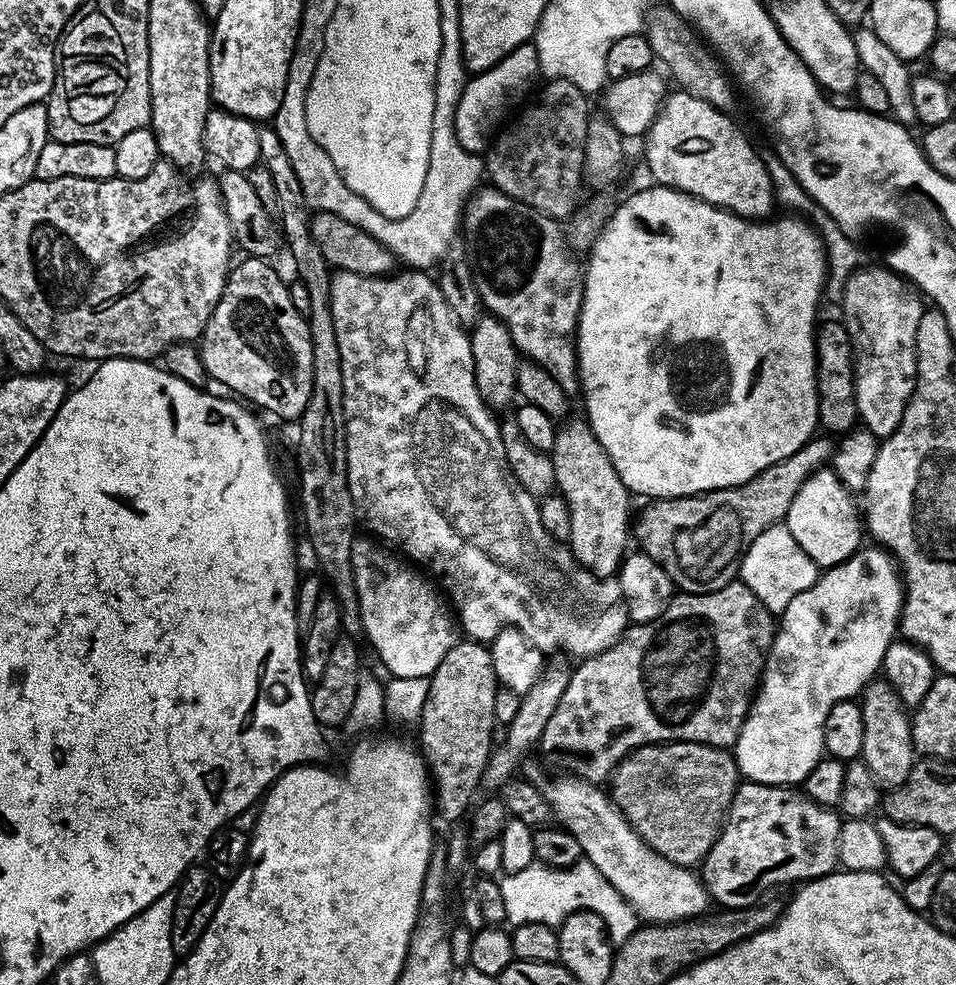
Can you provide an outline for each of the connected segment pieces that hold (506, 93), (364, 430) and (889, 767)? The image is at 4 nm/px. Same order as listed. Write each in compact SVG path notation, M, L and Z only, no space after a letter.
M532 42L515 48L506 54L506 58L490 66L490 70L475 73L465 83L460 101L456 104L456 137L462 147L467 152L483 153L493 143L501 125L509 119L508 111L512 104L518 103L541 76L536 46Z
M336 270L333 271L330 282L330 306L334 314L334 330L338 334L338 354L342 354L348 485L357 521L363 527L365 524L373 532L369 532L373 537L381 541L389 540L389 542L384 542L391 545L393 549L401 548L401 550L396 550L403 553L409 561L417 560L417 562L412 562L419 565L421 569L429 568L436 575L435 583L443 589L446 596L446 591L448 591L447 599L458 617L459 625L463 631L464 628L468 631L465 633L471 639L490 642L503 628L514 626L519 632L526 634L526 638L534 642L534 646L538 646L545 654L551 654L556 647L568 647L576 658L597 656L600 652L605 652L609 646L619 640L624 629L630 624L628 608L624 604L619 579L601 578L595 576L590 570L581 568L572 557L571 548L553 540L552 535L544 529L537 497L530 495L520 485L518 478L512 476L510 466L506 462L506 450L502 446L497 417L492 417L495 416L493 409L489 408L478 394L478 386L474 382L474 358L470 354L469 333L452 315L446 298L442 298L439 283L433 277L431 280L428 274L420 270L404 271L408 272L402 273L401 271L399 274L386 276L363 276Z
M873 679L862 693L862 759L870 770L874 770L874 778L878 778L881 789L891 790L902 786L910 774L918 753L912 747L912 722L904 703L887 680Z

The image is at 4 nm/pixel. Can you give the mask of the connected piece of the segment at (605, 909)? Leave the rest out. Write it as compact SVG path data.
M581 858L577 864L569 868L551 868L539 862L533 862L524 870L505 875L500 880L502 898L506 901L507 923L515 926L526 922L542 922L559 926L570 914L575 912L593 912L602 918L608 928L608 939L619 946L634 934L638 927L636 911L628 905L591 862Z

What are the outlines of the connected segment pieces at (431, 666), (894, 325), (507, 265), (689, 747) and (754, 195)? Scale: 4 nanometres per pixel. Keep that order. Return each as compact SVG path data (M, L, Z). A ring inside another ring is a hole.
M358 538L352 544L352 569L358 590L360 620L364 623L363 635L368 636L373 650L380 655L381 662L389 668L392 676L430 678L434 670L438 670L438 662L442 662L442 658L446 658L449 650L458 643L457 621L441 593L431 583L428 585L415 567L409 566L375 539L367 539Z
M861 266L846 284L842 307L842 319L856 356L859 423L877 438L889 436L898 430L916 385L918 318L922 318L925 301L905 277L891 268Z
M491 186L477 187L464 205L462 236L465 236L463 239L474 261L481 305L510 330L510 338L514 338L514 346L521 357L542 366L546 374L554 377L562 390L566 390L569 398L576 398L581 395L576 327L584 297L584 278L581 261L579 264L572 257L569 237L560 228L563 228L561 221L553 216L547 216L542 210L534 210L534 206L515 200L513 196Z
M665 741L636 748L621 759L610 777L608 792L616 808L630 822L631 828L657 854L675 865L694 868L703 863L720 837L728 806L741 783L740 767L729 749L688 741Z
M686 91L676 93L665 99L664 105L656 115L656 121L646 133L648 140L648 168L657 185L665 188L677 188L679 192L688 192L697 200L714 204L718 208L726 208L738 216L747 216L750 220L764 220L771 217L774 193L770 174L760 160L760 152L752 149L752 144L740 133L738 125L727 112L720 112L710 102L702 102L702 98L694 98Z

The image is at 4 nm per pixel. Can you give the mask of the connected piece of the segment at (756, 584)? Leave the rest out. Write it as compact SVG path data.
M781 522L754 538L740 564L739 579L767 606L769 612L779 614L790 606L790 598L816 583L818 565L809 558L806 550L802 550L802 546L798 546L798 542L794 542L794 534L790 534L787 523Z

